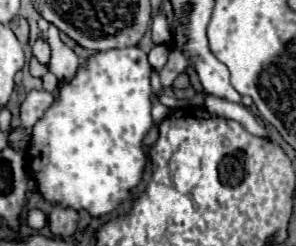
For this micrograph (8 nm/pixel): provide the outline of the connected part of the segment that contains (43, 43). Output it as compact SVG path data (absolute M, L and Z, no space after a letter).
M38 39L38 41L32 45L32 53L34 53L34 57L38 57L38 61L48 63L48 61L50 61L50 47L48 47L48 41L46 41L46 39Z

